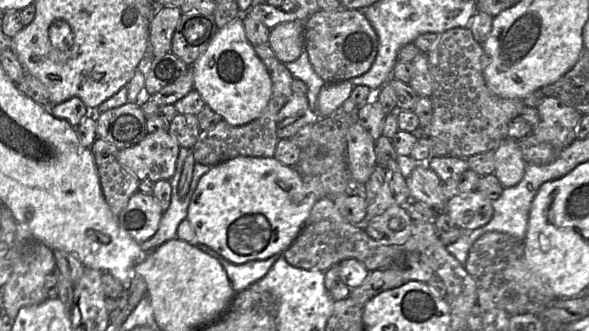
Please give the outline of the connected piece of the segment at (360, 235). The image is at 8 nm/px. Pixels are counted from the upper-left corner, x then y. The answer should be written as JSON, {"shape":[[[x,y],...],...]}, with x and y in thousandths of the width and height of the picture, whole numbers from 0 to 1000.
{"shape":[[[598,577],[569,592],[565,598],[542,601],[531,622],[525,656],[520,662],[511,698],[497,734],[479,764],[479,773],[497,807],[518,816],[555,819],[586,782],[604,782],[618,798],[626,822],[654,804],[669,770],[689,761],[708,758],[706,731],[699,710],[681,740],[649,731],[626,716],[615,689],[621,653],[621,604],[613,580]]]}

